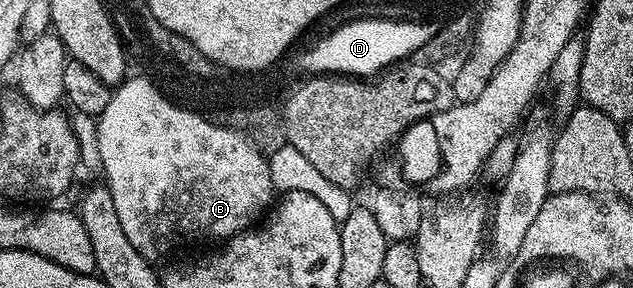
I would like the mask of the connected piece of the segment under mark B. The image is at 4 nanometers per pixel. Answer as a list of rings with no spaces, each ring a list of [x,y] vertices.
[[[130,77],[113,88],[108,101],[108,109],[104,109],[104,113],[97,116],[96,119],[100,157],[102,158],[101,174],[104,176],[106,186],[109,187],[112,193],[112,201],[116,205],[116,214],[120,216],[120,226],[124,229],[128,241],[132,241],[132,245],[136,245],[138,252],[145,259],[151,261],[159,261],[158,259],[164,258],[173,247],[178,247],[181,243],[194,243],[197,239],[218,239],[217,241],[231,239],[238,232],[245,231],[251,225],[257,224],[267,214],[268,208],[276,199],[267,156],[247,136],[230,127],[219,127],[214,123],[210,123],[204,115],[191,111],[178,103],[177,105],[172,100],[165,99],[162,96],[161,89],[156,84],[149,83],[146,79],[133,79],[133,77]]]

